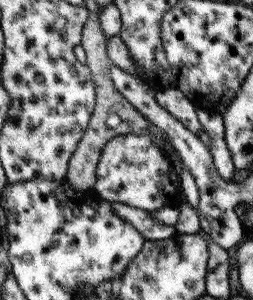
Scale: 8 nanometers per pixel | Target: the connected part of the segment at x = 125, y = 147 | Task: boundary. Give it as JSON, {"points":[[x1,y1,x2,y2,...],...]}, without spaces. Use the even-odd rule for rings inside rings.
{"points":[[127,133,111,137,99,152,92,187,101,200,117,201,148,212,161,207,176,208,181,203,181,182,167,157,148,134]]}

